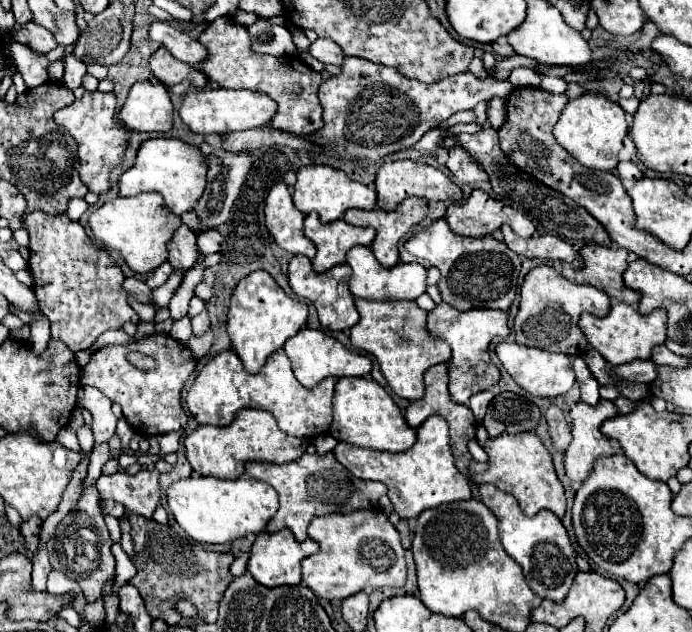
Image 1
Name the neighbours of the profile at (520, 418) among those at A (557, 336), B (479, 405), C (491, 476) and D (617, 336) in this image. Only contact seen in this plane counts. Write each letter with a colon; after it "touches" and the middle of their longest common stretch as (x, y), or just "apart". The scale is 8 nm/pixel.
A: apart
B: touches (486, 409)
C: touches (511, 433)
D: apart

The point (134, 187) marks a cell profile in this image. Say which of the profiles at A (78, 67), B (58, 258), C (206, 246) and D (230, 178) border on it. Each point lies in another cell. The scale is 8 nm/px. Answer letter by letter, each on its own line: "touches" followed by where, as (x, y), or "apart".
A: apart
B: apart
C: apart
D: touches (205, 176)

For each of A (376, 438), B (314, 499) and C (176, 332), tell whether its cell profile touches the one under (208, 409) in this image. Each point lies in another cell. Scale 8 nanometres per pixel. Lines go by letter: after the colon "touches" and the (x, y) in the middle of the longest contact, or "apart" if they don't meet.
A: touches (332, 406)
B: apart
C: apart

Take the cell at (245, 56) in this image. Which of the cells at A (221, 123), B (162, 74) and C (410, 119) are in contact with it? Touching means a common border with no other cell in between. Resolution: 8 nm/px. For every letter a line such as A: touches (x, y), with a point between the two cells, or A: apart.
A: touches (252, 89)
B: touches (204, 74)
C: touches (321, 109)

